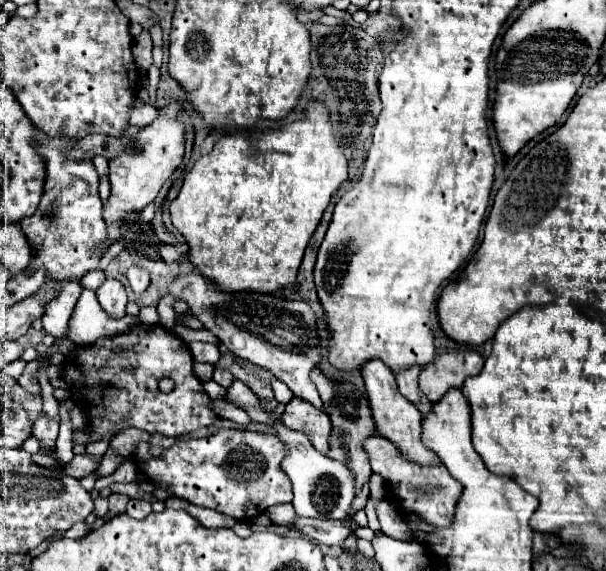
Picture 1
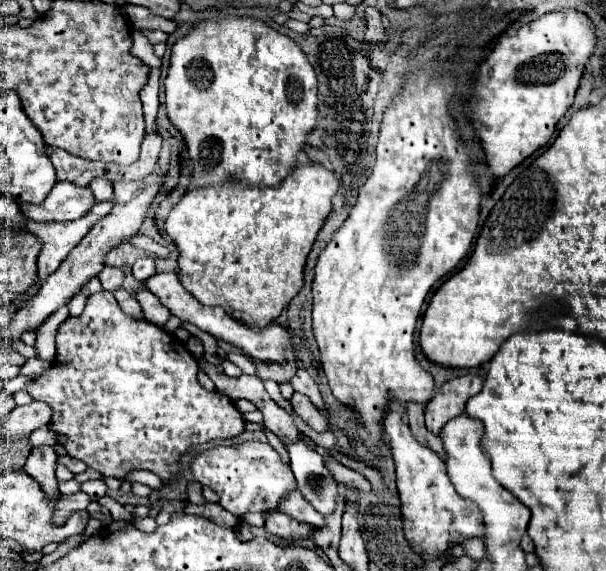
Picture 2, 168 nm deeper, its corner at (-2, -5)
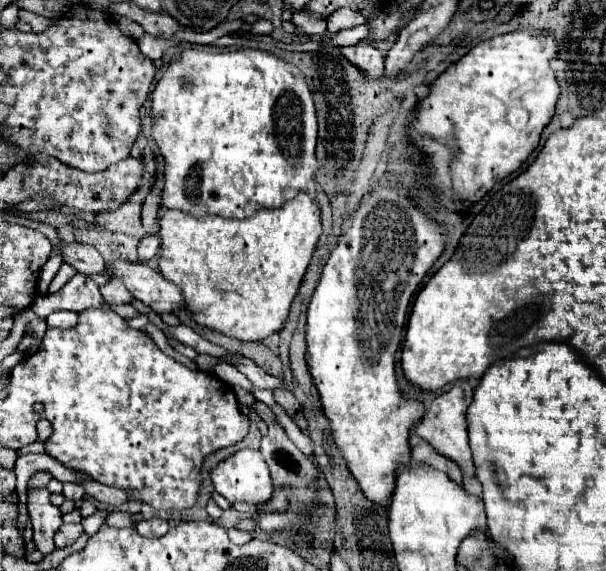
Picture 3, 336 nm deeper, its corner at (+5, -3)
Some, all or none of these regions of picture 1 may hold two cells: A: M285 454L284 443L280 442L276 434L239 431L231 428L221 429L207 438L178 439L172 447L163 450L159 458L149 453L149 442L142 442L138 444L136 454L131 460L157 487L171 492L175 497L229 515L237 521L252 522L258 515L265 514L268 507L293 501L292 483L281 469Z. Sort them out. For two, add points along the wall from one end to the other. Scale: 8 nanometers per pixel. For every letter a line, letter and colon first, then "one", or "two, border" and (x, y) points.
A: one

